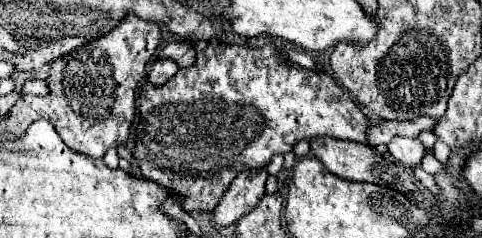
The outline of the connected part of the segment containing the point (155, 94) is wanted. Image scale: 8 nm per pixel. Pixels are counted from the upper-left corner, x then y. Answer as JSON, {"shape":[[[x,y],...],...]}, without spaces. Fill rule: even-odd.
{"shape":[[[211,42],[197,54],[197,62],[191,68],[179,68],[163,86],[153,86],[147,80],[139,96],[139,114],[141,122],[135,130],[133,158],[143,178],[159,182],[175,192],[183,200],[187,212],[211,212],[239,172],[267,166],[273,154],[287,154],[305,138],[331,136],[365,142],[369,126],[359,106],[329,74],[285,62],[271,44],[247,46]]]}

